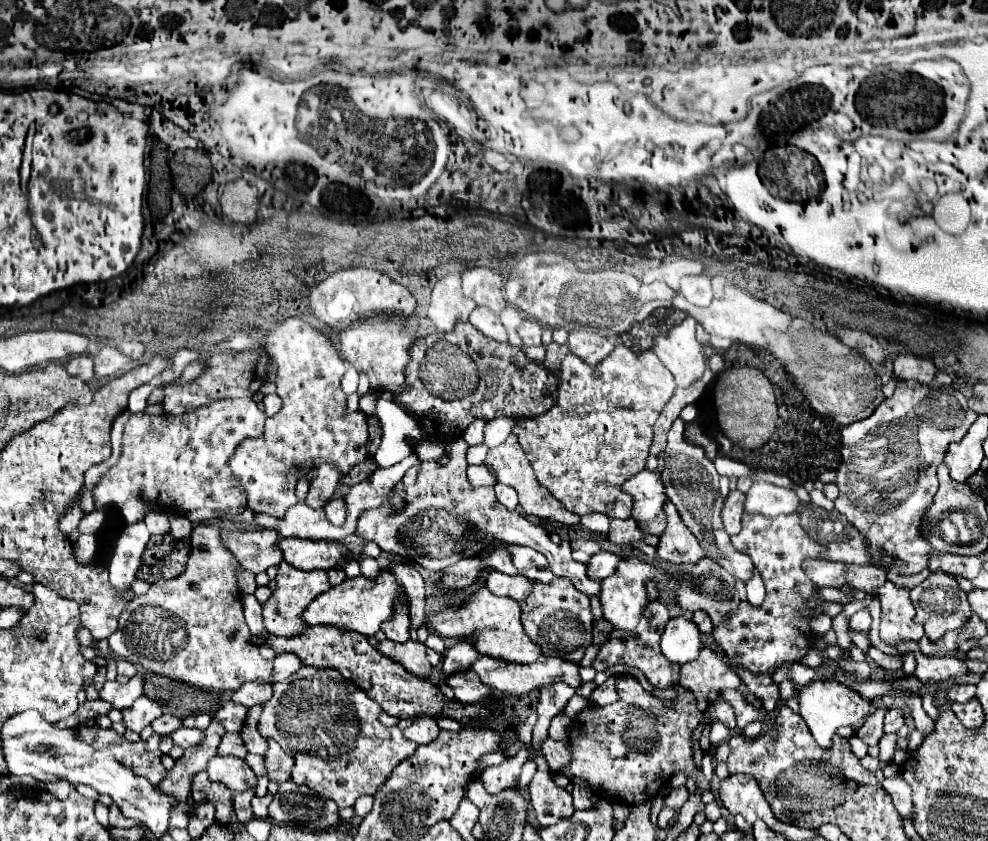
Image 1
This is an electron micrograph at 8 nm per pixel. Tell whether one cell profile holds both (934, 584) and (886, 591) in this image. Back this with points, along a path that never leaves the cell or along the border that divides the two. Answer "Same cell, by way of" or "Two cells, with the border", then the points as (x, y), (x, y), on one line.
Two cells, with the border (911, 590), (910, 598), (916, 611), (915, 621), (917, 623), (924, 625), (925, 635)

